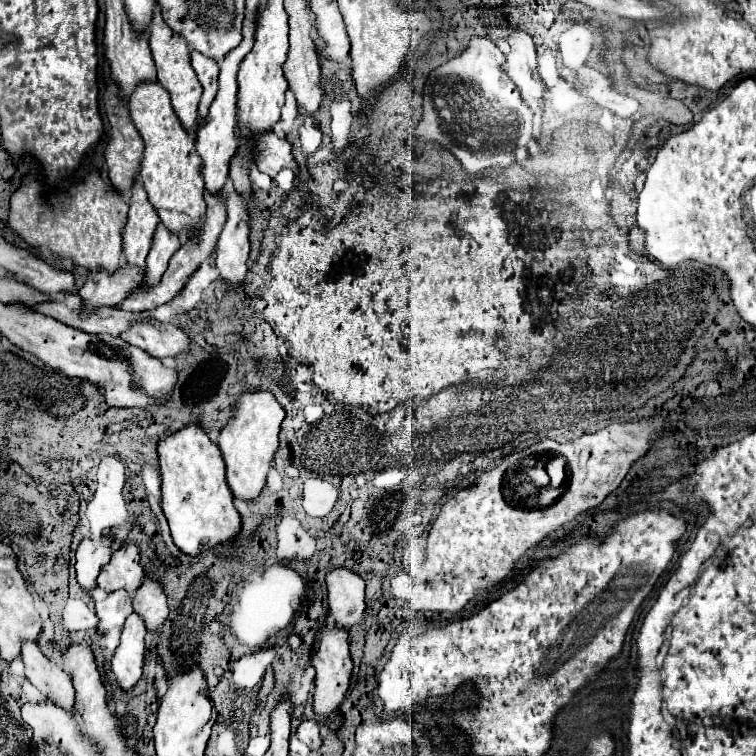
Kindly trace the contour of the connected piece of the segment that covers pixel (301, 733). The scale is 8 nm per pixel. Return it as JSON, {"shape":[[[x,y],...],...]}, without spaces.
{"shape":[[[303,719],[297,727],[297,737],[311,749],[317,751],[321,747],[321,735],[319,735],[319,723],[313,719]]]}

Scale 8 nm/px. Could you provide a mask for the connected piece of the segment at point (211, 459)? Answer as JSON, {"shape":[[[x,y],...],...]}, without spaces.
{"shape":[[[197,423],[185,425],[183,429],[165,435],[157,443],[161,507],[169,521],[175,545],[183,553],[199,555],[235,539],[241,527],[241,517],[233,505],[233,495],[225,481],[225,463],[219,447]]]}

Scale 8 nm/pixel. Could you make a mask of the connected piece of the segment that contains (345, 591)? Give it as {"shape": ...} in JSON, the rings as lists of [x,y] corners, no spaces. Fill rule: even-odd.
{"shape":[[[333,567],[325,583],[333,621],[343,629],[351,629],[365,613],[365,581],[347,567]]]}

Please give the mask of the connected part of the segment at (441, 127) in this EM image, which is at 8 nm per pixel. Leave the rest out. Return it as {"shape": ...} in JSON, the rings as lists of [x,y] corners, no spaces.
{"shape":[[[471,37],[465,51],[455,59],[439,65],[427,77],[423,89],[423,117],[415,125],[413,133],[417,137],[437,141],[449,149],[467,173],[479,173],[487,167],[509,167],[519,161],[517,149],[527,149],[531,141],[531,109],[523,103],[517,85],[501,69],[503,53],[487,37]]]}

